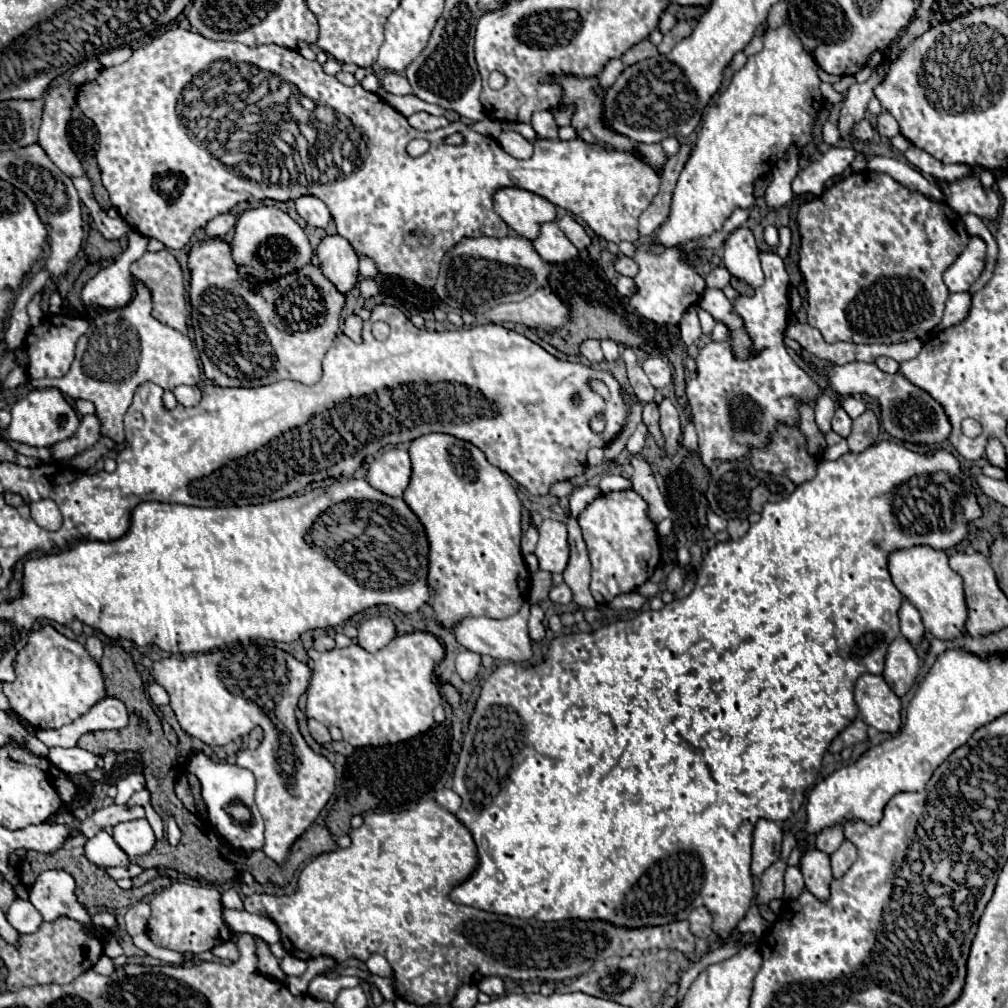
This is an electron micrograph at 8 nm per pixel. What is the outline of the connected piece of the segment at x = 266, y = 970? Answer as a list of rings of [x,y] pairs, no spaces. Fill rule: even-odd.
[[[254,937],[254,945],[256,945],[256,955],[258,955],[258,971],[274,981],[284,981],[286,975],[278,967],[278,959],[272,955],[270,945],[264,943],[260,937]]]

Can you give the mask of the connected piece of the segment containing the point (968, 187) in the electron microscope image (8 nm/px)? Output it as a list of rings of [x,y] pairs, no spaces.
[[[964,177],[956,183],[946,183],[942,187],[946,203],[958,215],[978,215],[980,219],[994,221],[1000,211],[1000,197],[992,189],[984,189],[978,177]]]

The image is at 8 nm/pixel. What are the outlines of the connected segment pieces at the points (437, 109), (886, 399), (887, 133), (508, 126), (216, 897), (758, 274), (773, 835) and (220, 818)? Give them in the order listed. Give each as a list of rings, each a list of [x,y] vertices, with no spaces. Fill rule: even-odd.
[[[388,93],[388,95],[384,97],[384,101],[386,101],[388,105],[392,105],[396,111],[400,111],[404,117],[410,117],[410,115],[416,113],[416,111],[426,111],[426,113],[432,113],[432,115],[446,115],[446,109],[444,109],[444,107],[440,107],[440,105],[430,105],[430,103],[426,103],[426,101],[422,101],[422,99],[414,97],[414,95],[398,97],[398,95]]]
[[[852,361],[846,365],[828,365],[826,379],[834,393],[838,395],[872,395],[882,407],[882,427],[896,439],[910,443],[940,445],[950,435],[950,423],[944,409],[920,387],[912,385],[904,375],[888,375],[876,367],[876,363]]]
[[[882,111],[882,113],[880,113],[878,123],[876,123],[876,131],[878,131],[882,137],[888,137],[888,139],[900,133],[896,119],[894,119],[894,117],[892,117],[888,111]]]
[[[502,123],[502,129],[504,131],[516,131],[522,137],[526,137],[528,141],[536,141],[536,133],[534,133],[532,125],[528,125],[528,123]]]
[[[173,882],[164,891],[152,897],[152,917],[148,923],[148,937],[160,945],[178,953],[202,953],[230,939],[230,931],[222,919],[222,903],[220,893],[213,884],[196,885]]]
[[[736,229],[728,235],[724,243],[724,265],[726,269],[746,281],[750,287],[760,287],[764,283],[764,275],[760,269],[759,249],[756,247],[754,235],[750,229]]]
[[[760,819],[754,829],[754,845],[752,845],[752,873],[760,877],[778,857],[782,847],[784,831],[778,823]]]
[[[194,753],[188,761],[188,771],[194,773],[202,783],[202,799],[208,807],[208,819],[212,827],[236,849],[252,853],[264,847],[264,821],[254,803],[256,781],[252,771],[240,769],[238,765],[214,763],[204,753]]]

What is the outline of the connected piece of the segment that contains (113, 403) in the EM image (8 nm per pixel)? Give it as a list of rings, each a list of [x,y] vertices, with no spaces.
[[[136,283],[136,295],[126,307],[102,311],[90,323],[90,331],[84,337],[80,337],[78,347],[76,347],[76,357],[72,361],[70,371],[64,377],[60,377],[60,379],[32,379],[30,383],[36,389],[56,387],[72,399],[92,401],[96,405],[96,417],[100,419],[100,433],[104,437],[110,437],[116,443],[124,443],[122,417],[124,417],[126,409],[130,407],[132,395],[134,395],[138,385],[152,381],[156,385],[160,385],[164,391],[172,391],[174,387],[178,387],[182,383],[184,385],[198,385],[198,381],[200,381],[199,353],[194,343],[186,335],[182,335],[180,331],[162,325],[158,319],[154,319],[150,315],[150,311],[152,311],[152,297],[142,283]]]

